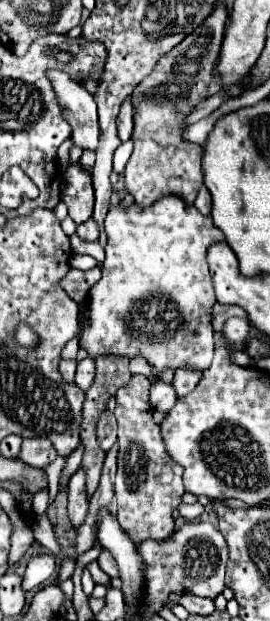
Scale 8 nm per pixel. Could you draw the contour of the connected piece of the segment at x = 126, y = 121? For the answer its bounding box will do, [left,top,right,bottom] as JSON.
[117,100,133,142]

